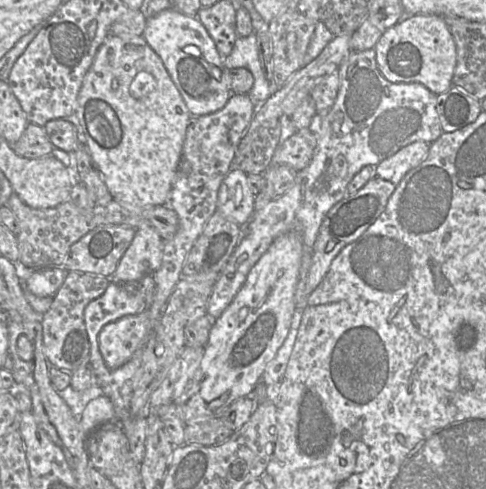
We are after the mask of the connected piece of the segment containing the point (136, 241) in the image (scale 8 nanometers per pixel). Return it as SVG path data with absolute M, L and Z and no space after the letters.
M153 227L138 228L110 281L131 282L153 274L161 265L164 242Z

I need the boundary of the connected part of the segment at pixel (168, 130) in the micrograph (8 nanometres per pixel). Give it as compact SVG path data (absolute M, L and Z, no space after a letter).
M107 35L83 79L76 110L69 120L76 125L81 143L114 201L153 207L163 206L170 196L191 118L162 60L142 36Z

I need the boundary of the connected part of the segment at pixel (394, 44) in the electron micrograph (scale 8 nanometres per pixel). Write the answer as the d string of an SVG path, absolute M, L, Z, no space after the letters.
M416 14L396 23L383 31L374 50L378 68L390 82L421 83L436 95L453 86L456 44L444 17L440 15Z

